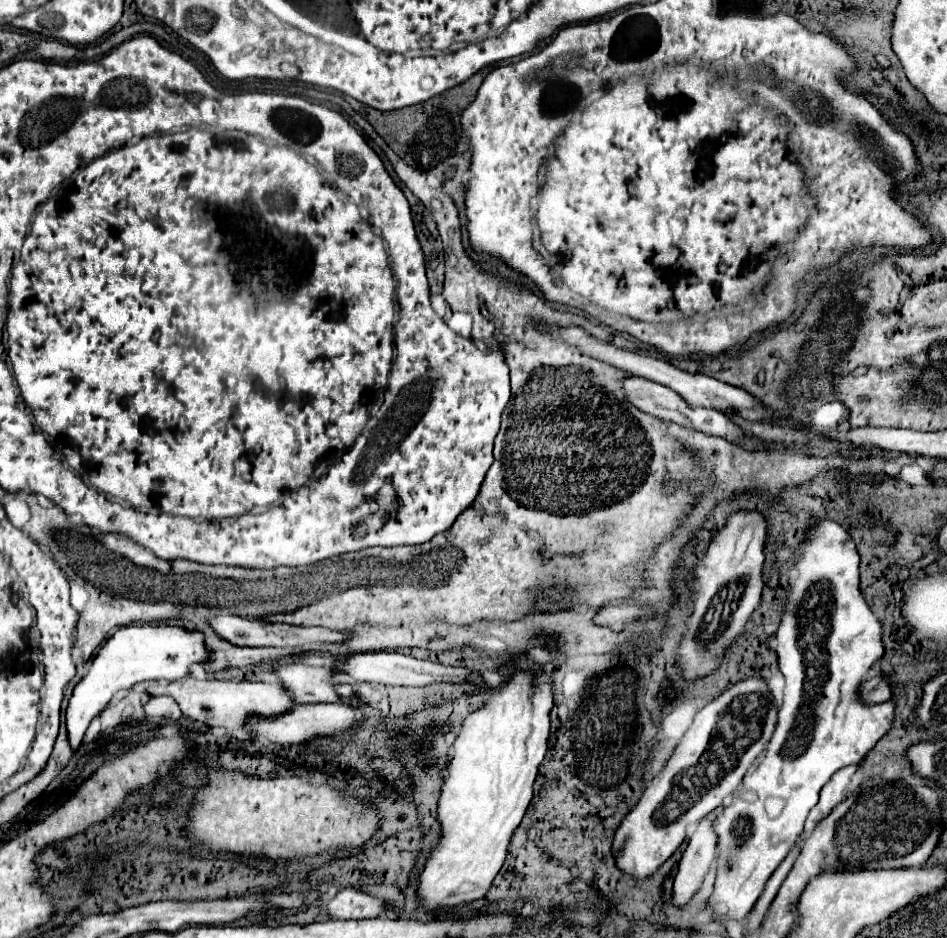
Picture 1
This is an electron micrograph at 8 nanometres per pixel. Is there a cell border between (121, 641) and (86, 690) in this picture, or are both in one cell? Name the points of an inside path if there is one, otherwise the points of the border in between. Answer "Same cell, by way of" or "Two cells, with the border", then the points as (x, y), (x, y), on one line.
Same cell, by way of (102, 666)

